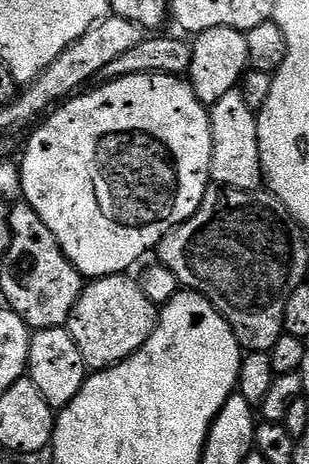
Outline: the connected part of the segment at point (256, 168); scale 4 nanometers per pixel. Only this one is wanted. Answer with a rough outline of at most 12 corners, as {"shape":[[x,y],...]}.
{"shape":[[239,88],[210,107],[212,181],[264,185],[257,114]]}

